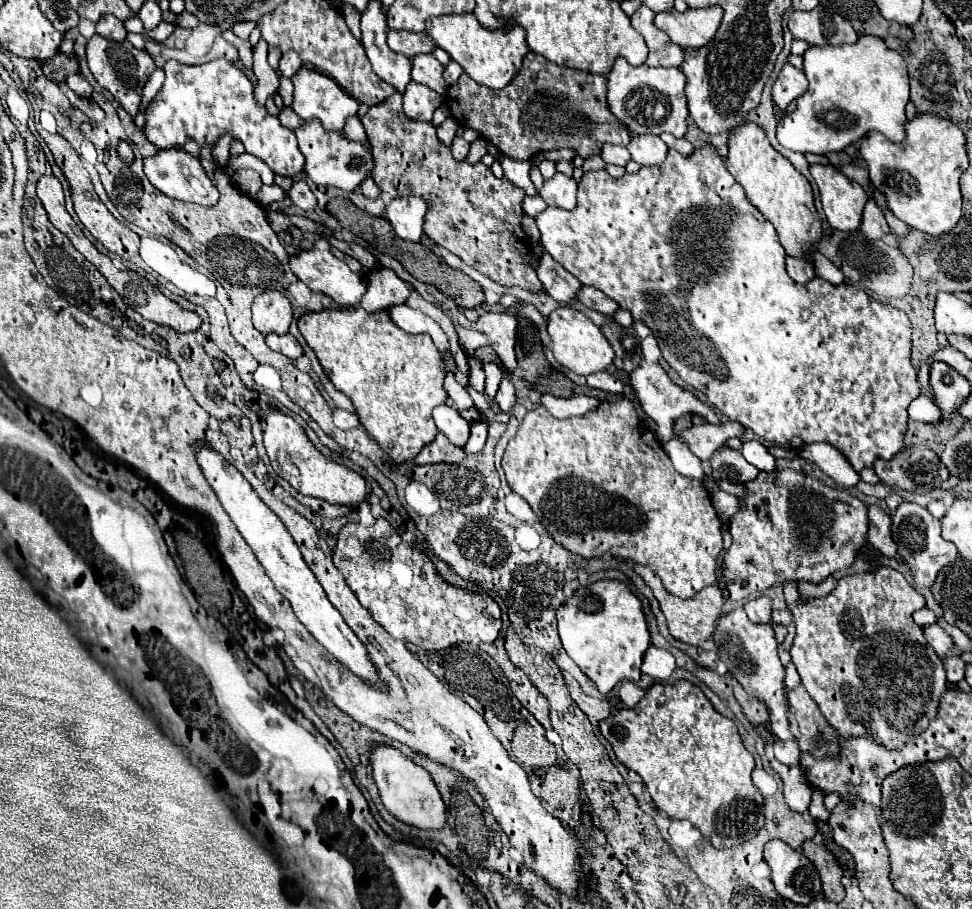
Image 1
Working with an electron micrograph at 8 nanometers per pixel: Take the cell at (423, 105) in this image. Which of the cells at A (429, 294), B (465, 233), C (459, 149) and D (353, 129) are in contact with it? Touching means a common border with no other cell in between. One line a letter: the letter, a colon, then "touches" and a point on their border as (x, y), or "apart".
A: apart
B: touches (409, 117)
C: apart
D: apart

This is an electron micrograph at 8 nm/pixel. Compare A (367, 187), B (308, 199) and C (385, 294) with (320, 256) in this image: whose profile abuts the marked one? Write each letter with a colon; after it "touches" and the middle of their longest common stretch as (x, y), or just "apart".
A: apart
B: apart
C: touches (365, 289)

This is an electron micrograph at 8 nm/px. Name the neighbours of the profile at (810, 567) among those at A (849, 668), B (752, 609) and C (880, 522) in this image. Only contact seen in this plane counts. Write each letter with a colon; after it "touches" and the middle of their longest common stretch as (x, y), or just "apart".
A: touches (790, 579)
B: touches (753, 595)
C: touches (868, 525)

